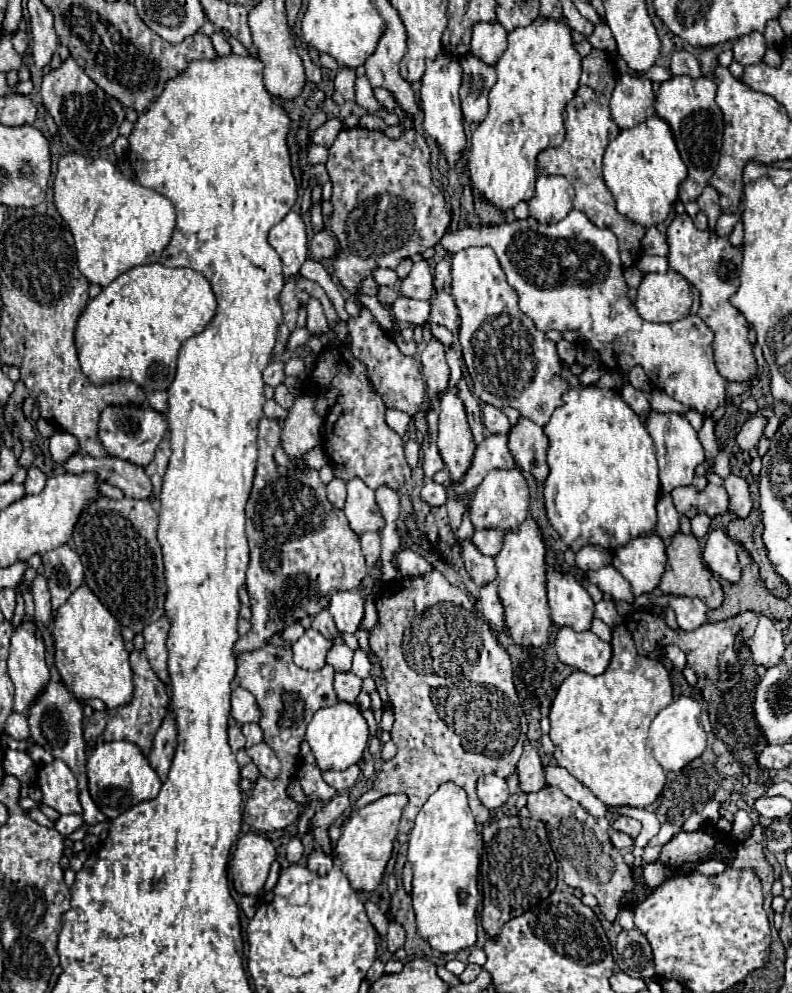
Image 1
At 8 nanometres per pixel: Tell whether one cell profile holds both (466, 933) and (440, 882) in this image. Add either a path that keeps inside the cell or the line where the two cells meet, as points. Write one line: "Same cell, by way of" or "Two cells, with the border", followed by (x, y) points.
Same cell, by way of (453, 908)

